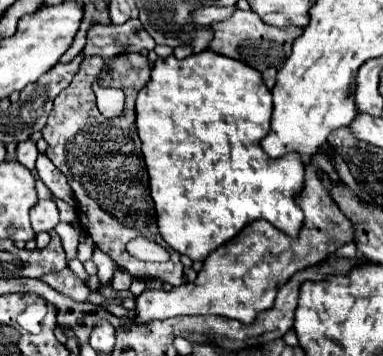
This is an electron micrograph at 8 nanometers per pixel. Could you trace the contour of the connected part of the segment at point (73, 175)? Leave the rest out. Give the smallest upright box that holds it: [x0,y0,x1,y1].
[42,54,184,286]

